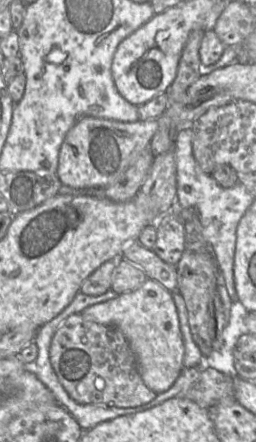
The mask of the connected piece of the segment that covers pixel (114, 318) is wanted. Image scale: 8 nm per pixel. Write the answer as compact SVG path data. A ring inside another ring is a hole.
M148 278L135 290L85 308L82 316L99 324L116 326L133 350L139 374L156 394L167 391L183 370L184 342L172 293Z

